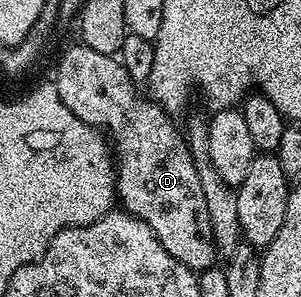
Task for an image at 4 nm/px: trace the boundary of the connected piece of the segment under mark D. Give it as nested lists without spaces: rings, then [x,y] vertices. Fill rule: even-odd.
[[[82,44],[74,45],[60,56],[59,67],[53,75],[57,96],[61,96],[61,104],[65,104],[65,108],[69,108],[69,112],[73,112],[77,120],[96,128],[108,126],[109,129],[115,130],[115,142],[113,138],[113,146],[117,151],[115,188],[122,209],[145,220],[145,224],[153,228],[157,240],[161,240],[165,252],[169,252],[169,256],[173,256],[189,269],[198,272],[216,265],[217,253],[209,209],[205,204],[205,193],[201,190],[200,177],[197,176],[193,156],[180,127],[178,130],[171,123],[174,122],[172,115],[162,110],[158,102],[148,100],[146,97],[143,99],[135,91],[138,90],[136,83],[132,82],[129,72],[125,72],[118,57],[105,52],[93,52],[93,48]]]

